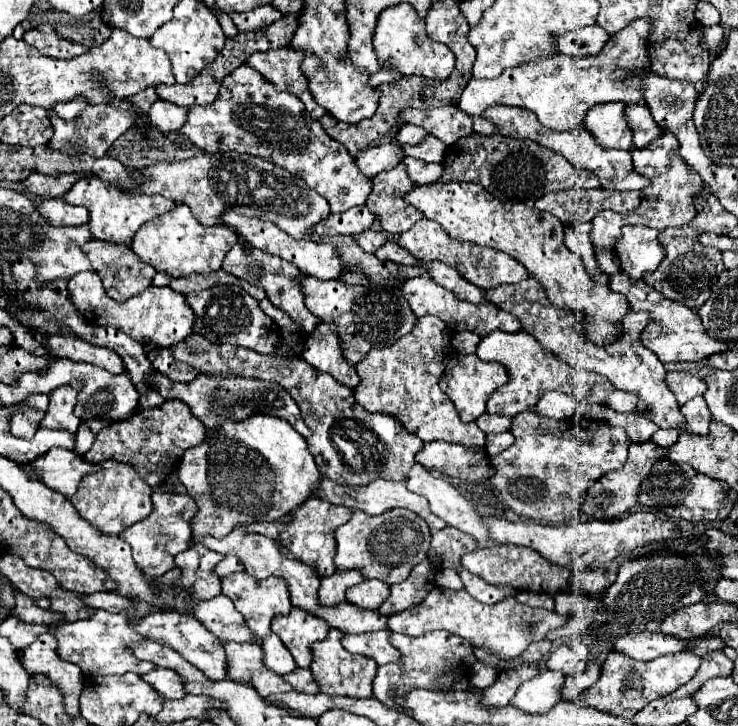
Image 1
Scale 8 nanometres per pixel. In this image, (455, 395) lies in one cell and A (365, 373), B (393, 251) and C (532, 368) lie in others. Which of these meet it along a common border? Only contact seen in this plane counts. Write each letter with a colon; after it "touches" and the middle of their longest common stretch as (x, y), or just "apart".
A: touches (450, 399)
B: apart
C: touches (500, 385)

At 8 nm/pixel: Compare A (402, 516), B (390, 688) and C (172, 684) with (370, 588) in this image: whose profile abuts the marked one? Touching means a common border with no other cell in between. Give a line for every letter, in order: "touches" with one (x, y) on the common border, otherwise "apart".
A: touches (378, 579)
B: apart
C: apart

